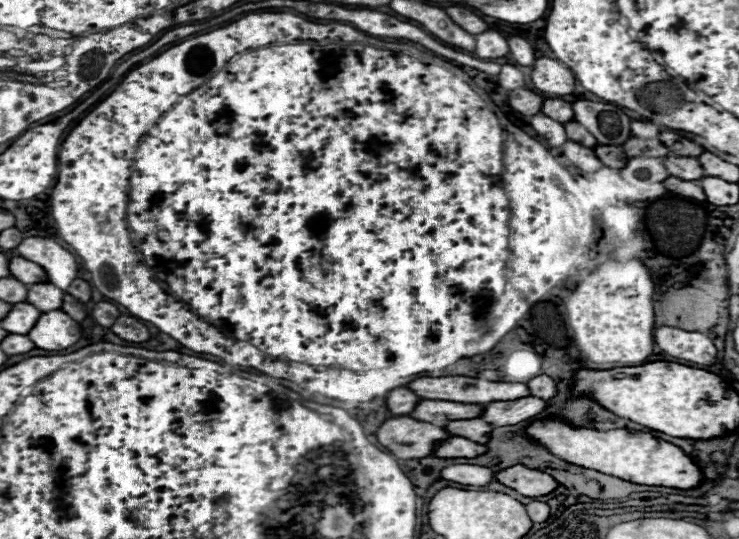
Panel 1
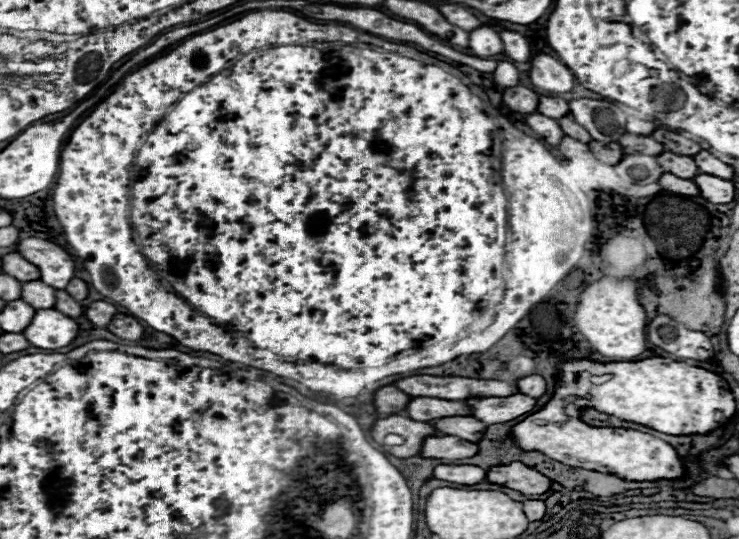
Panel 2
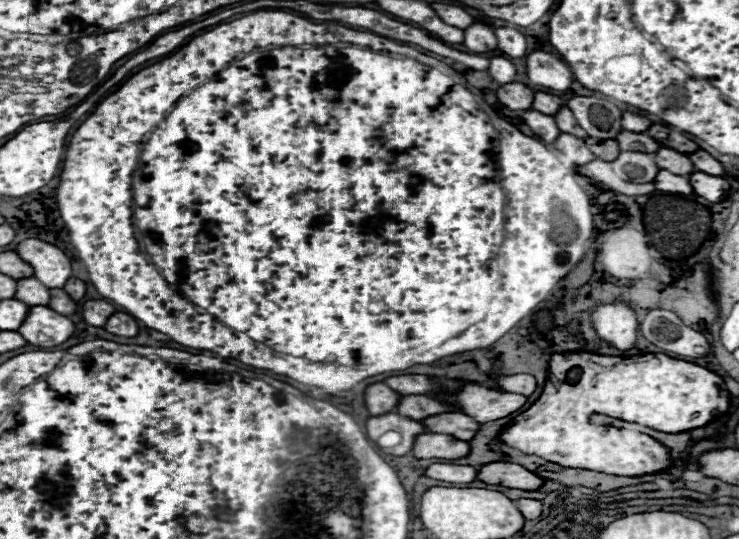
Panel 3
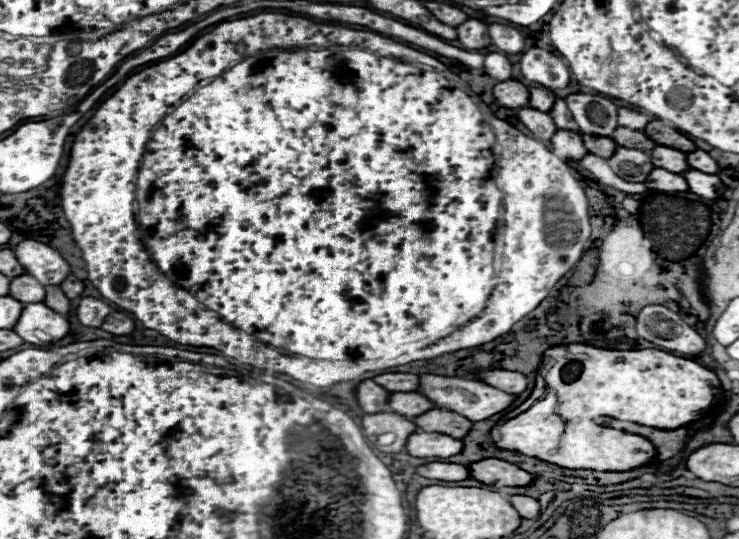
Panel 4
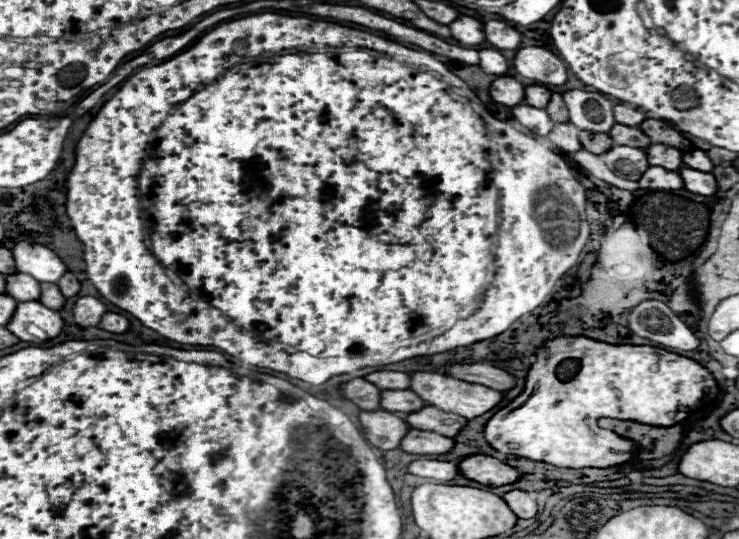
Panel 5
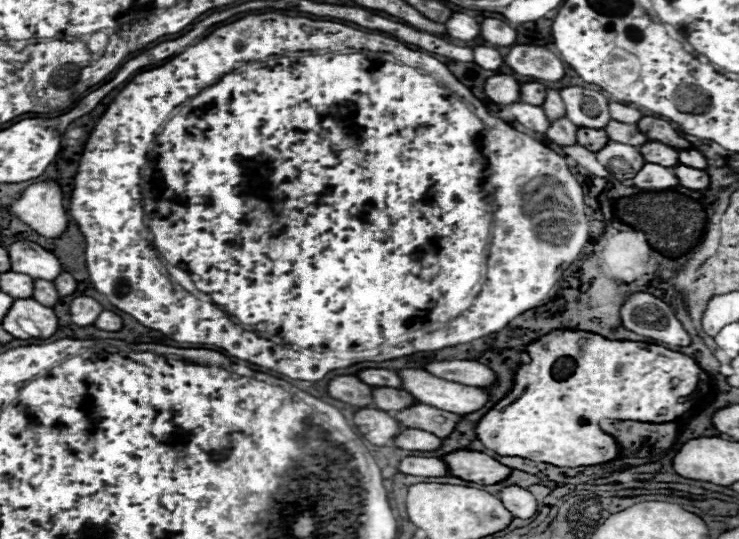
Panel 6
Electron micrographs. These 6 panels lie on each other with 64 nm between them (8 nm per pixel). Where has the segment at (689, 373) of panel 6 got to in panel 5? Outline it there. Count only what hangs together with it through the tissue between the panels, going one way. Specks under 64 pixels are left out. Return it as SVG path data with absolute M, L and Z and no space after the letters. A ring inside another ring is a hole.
M554 338L550 342L546 342L542 348L538 348L536 352L536 364L532 364L530 372L528 372L528 378L530 380L536 380L536 388L534 388L534 394L526 400L524 406L508 412L504 418L500 418L500 414L494 414L494 418L486 424L484 428L484 436L488 440L488 444L492 448L496 448L498 452L502 454L516 454L516 456L524 456L524 458L530 458L530 460L538 460L538 462L548 462L552 466L558 466L558 468L612 468L612 466L620 466L620 464L626 464L626 462L632 462L636 456L634 456L634 450L636 450L636 442L628 440L628 438L618 438L616 432L606 432L604 428L598 426L598 418L602 416L608 416L608 418L624 418L624 420L634 420L634 422L642 422L642 424L650 424L650 426L674 426L682 420L688 418L690 410L698 408L705 398L709 396L720 394L720 388L715 380L715 391L710 391L710 386L713 386L713 375L700 366L698 362L686 358L686 356L678 356L678 354L672 354L672 352L666 352L662 348L652 348L652 346L614 346L614 344L604 344L604 342L596 342L596 340L588 340L588 338Z

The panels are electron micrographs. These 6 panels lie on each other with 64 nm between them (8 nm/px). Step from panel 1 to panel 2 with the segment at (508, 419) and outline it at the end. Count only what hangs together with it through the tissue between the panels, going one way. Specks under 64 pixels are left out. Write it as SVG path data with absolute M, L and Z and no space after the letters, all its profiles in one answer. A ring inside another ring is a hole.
M524 394L508 398L470 398L466 404L472 408L472 416L484 424L502 424L536 410L536 400Z

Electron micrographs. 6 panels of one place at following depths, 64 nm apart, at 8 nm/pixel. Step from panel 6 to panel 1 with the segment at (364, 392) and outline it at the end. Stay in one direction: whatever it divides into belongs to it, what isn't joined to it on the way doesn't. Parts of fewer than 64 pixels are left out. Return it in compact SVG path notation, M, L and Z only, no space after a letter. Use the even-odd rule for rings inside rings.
M394 388L394 390L388 394L388 398L386 398L388 410L390 410L394 416L408 416L408 414L414 410L414 406L416 406L418 400L420 400L418 394L414 394L414 392L408 390L408 388Z

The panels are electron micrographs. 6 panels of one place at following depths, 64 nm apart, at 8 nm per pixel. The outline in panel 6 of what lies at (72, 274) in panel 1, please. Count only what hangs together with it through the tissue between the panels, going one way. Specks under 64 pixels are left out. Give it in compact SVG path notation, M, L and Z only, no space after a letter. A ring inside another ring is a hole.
M14 242L8 248L8 254L10 254L12 270L28 274L34 280L40 278L52 282L62 274L62 266L58 258L34 242Z

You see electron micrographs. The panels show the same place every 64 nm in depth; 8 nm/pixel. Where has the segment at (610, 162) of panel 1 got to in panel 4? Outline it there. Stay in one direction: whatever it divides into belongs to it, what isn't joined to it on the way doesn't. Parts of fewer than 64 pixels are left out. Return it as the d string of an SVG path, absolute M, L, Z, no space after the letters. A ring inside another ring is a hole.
M582 134L582 140L584 140L584 146L590 150L590 154L596 154L602 158L610 158L618 148L618 144L612 138L604 138L604 136Z

